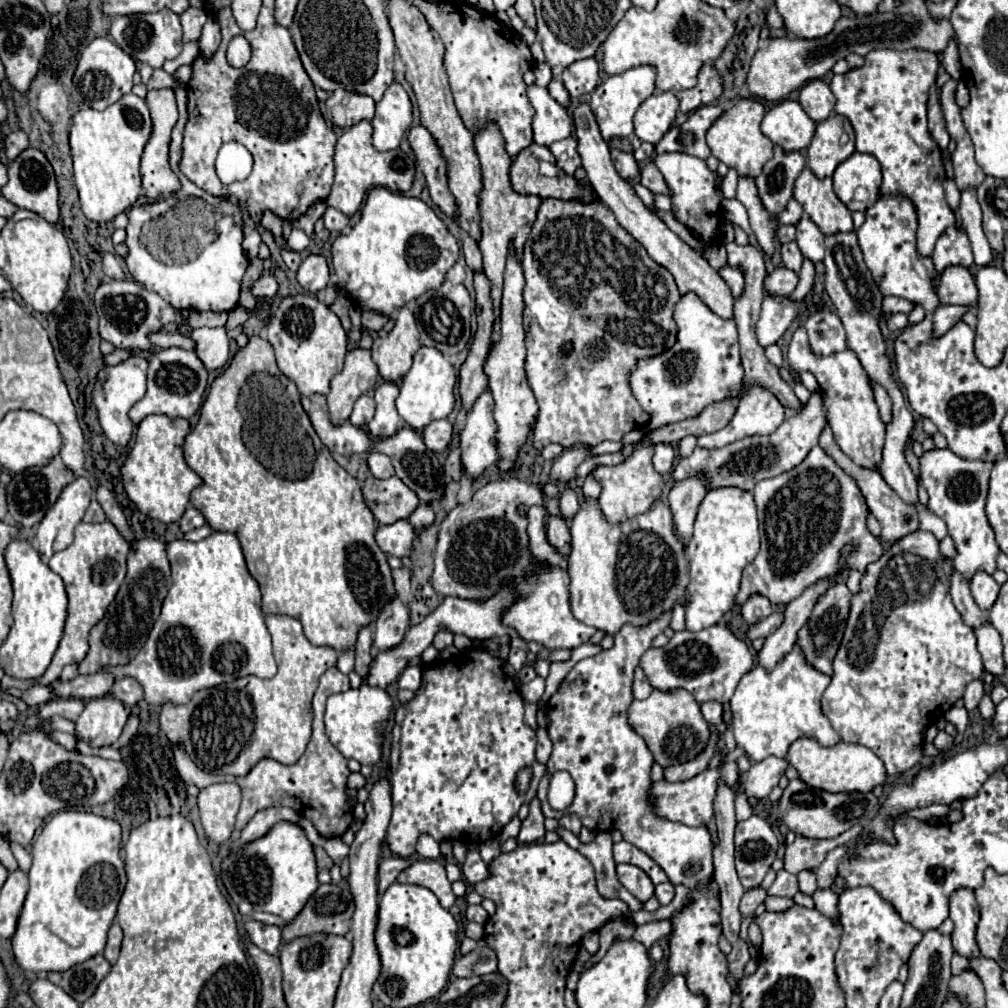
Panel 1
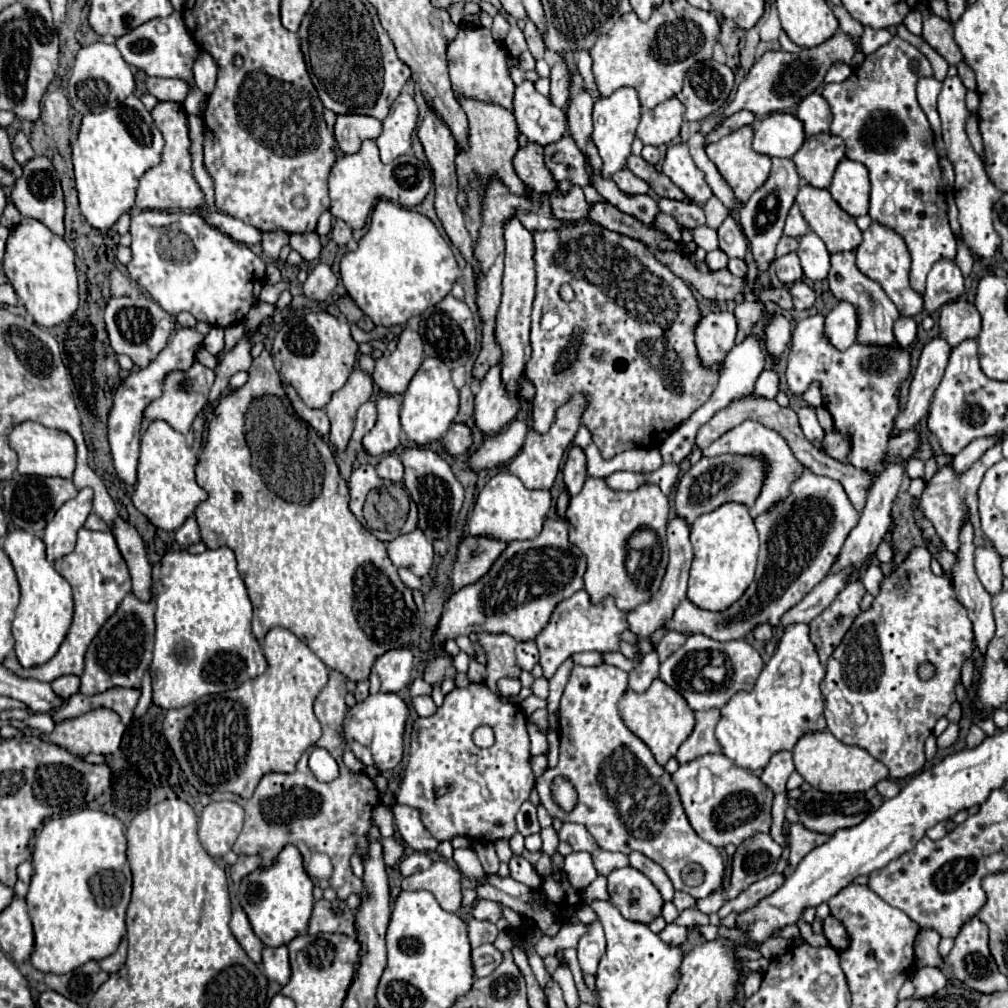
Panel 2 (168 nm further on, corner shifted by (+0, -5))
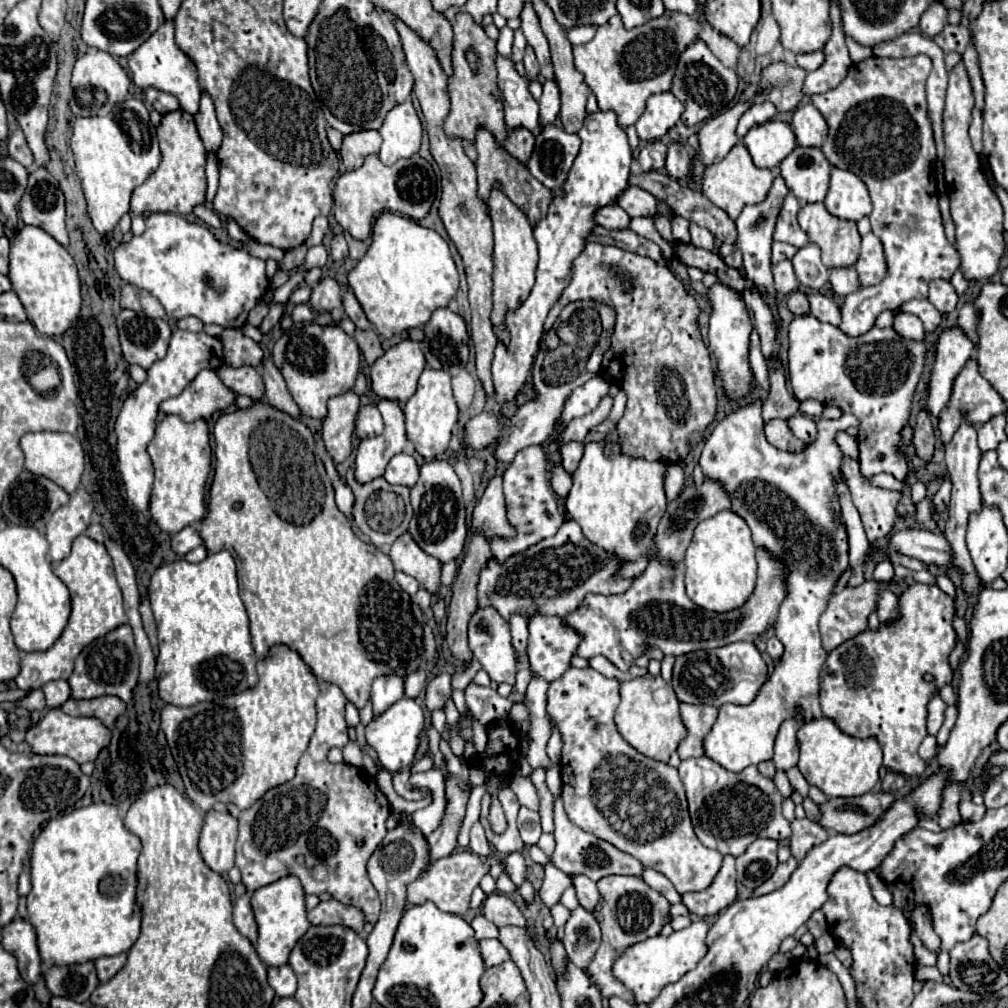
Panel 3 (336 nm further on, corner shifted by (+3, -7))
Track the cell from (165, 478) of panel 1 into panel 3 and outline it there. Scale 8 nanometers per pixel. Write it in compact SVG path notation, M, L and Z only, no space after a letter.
M165 415L149 443L149 455L155 467L155 485L151 493L151 517L167 533L177 533L205 517L205 485L211 471L211 447L207 421L181 421L177 415Z

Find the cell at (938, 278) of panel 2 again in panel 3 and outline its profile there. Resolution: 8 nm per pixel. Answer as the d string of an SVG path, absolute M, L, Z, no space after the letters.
M937 279L929 283L929 301L939 313L951 313L957 307L957 293L949 281Z

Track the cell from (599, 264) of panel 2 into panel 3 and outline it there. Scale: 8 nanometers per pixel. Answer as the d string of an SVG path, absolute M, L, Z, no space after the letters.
M589 243L583 253L573 261L573 281L563 291L557 305L549 311L545 321L545 331L549 331L559 317L561 309L579 299L595 299L605 305L617 307L615 331L611 337L611 347L605 353L601 373L619 383L627 391L627 409L617 423L617 431L613 433L613 441L619 441L625 455L645 457L649 461L663 463L681 463L689 451L705 437L707 427L715 419L715 375L707 347L703 345L699 333L699 307L695 299L685 291L683 283L669 271L669 267L655 263L649 257L613 247Z

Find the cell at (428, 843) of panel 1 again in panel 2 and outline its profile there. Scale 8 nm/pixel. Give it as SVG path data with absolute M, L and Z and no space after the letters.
M394 803L392 811L394 811L394 817L396 817L398 831L400 831L402 839L406 841L406 845L410 845L414 851L422 851L422 853L436 851L438 841L420 823L420 817L418 817L418 811L416 809Z

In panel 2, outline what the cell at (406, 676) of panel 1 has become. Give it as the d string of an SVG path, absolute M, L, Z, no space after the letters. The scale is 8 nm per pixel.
M416 677L412 683L410 683L410 695L412 697L416 697L416 695L430 695L430 691L432 691L432 687L430 687L430 683L426 683L424 679L420 679L420 677Z

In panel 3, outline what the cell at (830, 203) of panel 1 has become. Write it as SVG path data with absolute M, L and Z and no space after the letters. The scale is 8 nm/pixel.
M807 203L799 211L799 225L809 235L809 241L821 249L823 263L829 269L855 265L861 247L855 221L831 215L823 203Z

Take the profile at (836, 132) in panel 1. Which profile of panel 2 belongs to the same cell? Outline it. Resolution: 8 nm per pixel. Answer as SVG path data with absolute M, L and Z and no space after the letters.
M818 133L806 137L804 145L792 157L798 167L798 173L806 179L806 183L826 189L830 187L836 165L846 157L846 145L840 137L832 133Z

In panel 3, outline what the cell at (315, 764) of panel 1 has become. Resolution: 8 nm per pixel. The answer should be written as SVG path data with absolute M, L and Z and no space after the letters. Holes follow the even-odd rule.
M319 683L319 697L317 697L317 727L315 733L309 741L307 751L303 753L303 759L297 765L297 775L293 781L279 785L271 791L267 791L267 795L263 799L259 799L251 809L235 809L233 805L229 807L229 813L239 821L239 839L237 839L237 859L235 865L239 867L241 875L243 875L243 885L249 893L253 893L259 887L265 887L269 883L275 883L281 877L287 875L295 875L299 877L305 893L313 893L319 895L323 891L327 891L333 899L341 901L343 905L353 905L359 907L365 913L365 919L375 925L379 919L379 895L373 887L373 883L367 877L367 859L369 859L369 851L373 851L387 835L387 827L385 821L391 815L391 805L385 799L385 795L379 791L377 781L365 773L365 769L361 767L353 767L347 763L329 763L327 761L327 753L331 747L341 747L349 741L347 735L347 723L345 723L345 695L343 691L333 685L333 683ZM371 783L375 783L375 789L371 787ZM357 839L363 839L365 845L357 847ZM317 863L325 863L327 865L327 877L323 881L317 881L311 877L311 869Z

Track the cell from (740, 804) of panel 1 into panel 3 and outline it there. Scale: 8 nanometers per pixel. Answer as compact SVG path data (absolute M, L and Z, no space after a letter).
M725 855L719 873L715 875L713 883L697 893L685 893L683 903L687 909L697 917L711 917L729 907L737 897L737 883L735 883L735 857Z

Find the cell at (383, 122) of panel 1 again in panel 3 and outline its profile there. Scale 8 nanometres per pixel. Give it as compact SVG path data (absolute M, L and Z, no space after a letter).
M405 101L391 109L379 133L383 137L379 159L385 165L393 165L399 159L413 157L415 153L419 153L423 127L411 101Z

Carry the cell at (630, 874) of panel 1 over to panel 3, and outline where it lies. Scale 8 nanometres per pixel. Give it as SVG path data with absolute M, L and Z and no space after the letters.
M609 875L609 877L603 877L597 881L597 889L599 889L601 899L599 899L597 907L593 907L591 913L599 921L603 941L587 967L587 975L589 975L589 981L599 989L599 993L605 999L621 997L623 1001L627 1001L635 1007L637 1003L633 1003L633 995L629 995L629 991L625 991L625 985L617 983L617 979L613 977L613 971L611 971L613 963L615 963L617 955L621 955L621 951L625 951L625 947L631 947L633 943L659 935L661 927L671 921L671 917L669 917L671 903L639 877Z

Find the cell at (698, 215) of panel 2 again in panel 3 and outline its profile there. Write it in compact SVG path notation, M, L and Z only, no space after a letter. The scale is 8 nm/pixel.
M691 223L691 243L695 247L701 247L701 249L707 249L707 251L713 251L713 245L715 245L715 237L709 229L705 227L699 227L697 223Z

